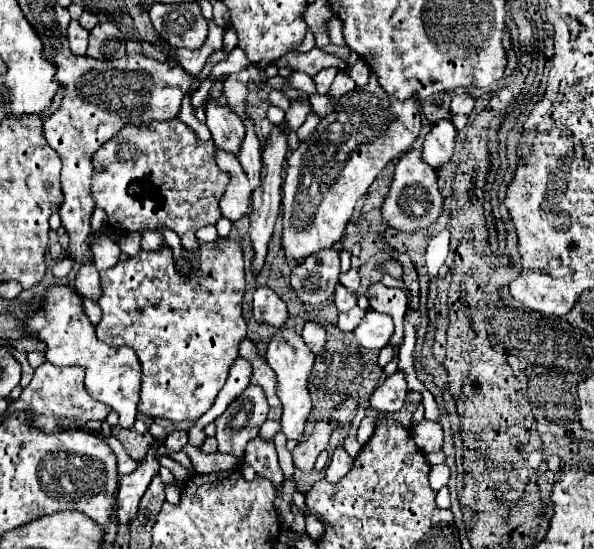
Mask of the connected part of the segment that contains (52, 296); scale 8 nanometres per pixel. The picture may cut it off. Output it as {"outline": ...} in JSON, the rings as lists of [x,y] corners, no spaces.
{"outline":[[[55,283],[43,293],[37,311],[25,317],[21,329],[27,337],[47,345],[45,359],[51,365],[83,367],[87,393],[93,395],[97,401],[109,405],[113,411],[117,411],[121,427],[133,427],[141,389],[141,365],[137,361],[137,355],[129,347],[109,347],[103,341],[99,341],[93,323],[87,319],[83,311],[81,301],[83,297],[77,289]]]}

